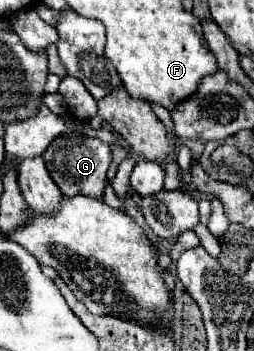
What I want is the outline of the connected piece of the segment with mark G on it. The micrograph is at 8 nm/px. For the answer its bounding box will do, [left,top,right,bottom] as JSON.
[43,133,111,199]

